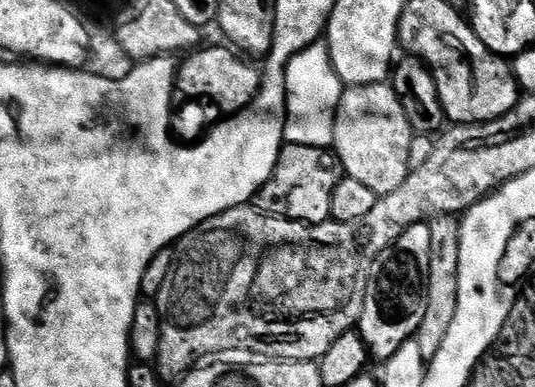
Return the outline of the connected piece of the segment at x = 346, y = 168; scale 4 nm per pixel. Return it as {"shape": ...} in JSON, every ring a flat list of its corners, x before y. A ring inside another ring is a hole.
{"shape":[[382,82,361,86,348,86,342,90,340,103,337,106,336,121,333,126,333,151,341,162,342,170,348,178,362,182,379,197,390,195,395,189,403,185,409,176,411,141,415,132,407,121,402,102,399,101,392,84],[365,139,372,141,371,149,365,149]]}

